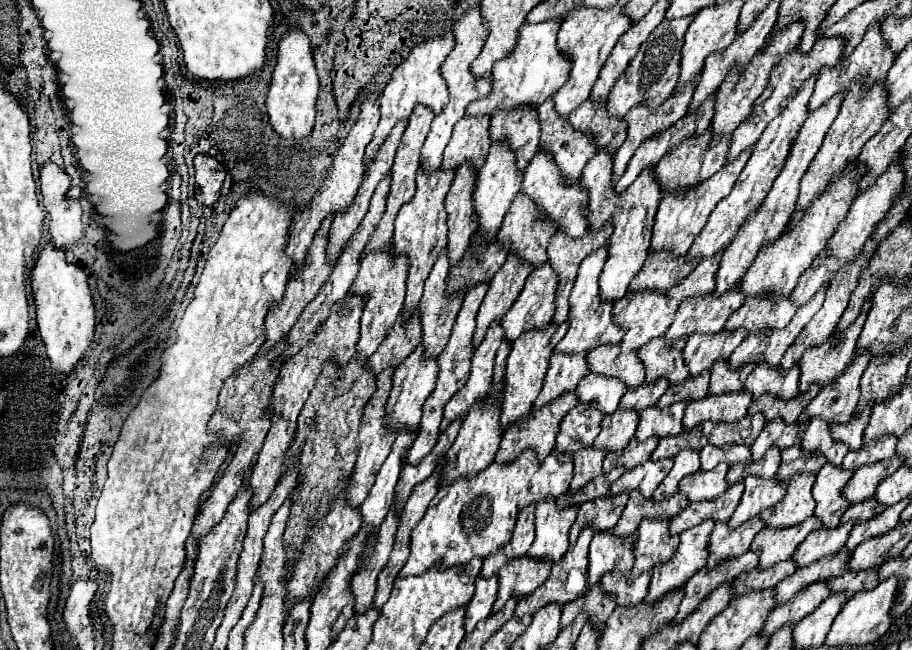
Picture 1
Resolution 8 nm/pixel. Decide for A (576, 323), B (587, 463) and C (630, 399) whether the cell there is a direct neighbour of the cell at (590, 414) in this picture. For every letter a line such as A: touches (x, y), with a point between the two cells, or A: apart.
A: apart
B: touches (581, 447)
C: apart

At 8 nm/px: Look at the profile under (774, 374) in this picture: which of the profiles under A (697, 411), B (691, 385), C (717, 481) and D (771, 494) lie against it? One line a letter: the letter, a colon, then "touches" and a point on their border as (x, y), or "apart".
A: touches (749, 390)
B: apart
C: apart
D: apart

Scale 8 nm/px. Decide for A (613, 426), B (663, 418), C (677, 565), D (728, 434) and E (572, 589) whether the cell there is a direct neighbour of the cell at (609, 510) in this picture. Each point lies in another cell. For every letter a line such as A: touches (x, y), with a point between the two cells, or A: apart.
A: apart
B: apart
C: apart
D: apart
E: touches (582, 529)

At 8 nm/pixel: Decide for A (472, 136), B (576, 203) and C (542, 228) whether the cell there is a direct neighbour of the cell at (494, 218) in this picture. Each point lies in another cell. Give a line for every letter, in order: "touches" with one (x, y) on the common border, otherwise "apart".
A: touches (486, 157)
B: touches (522, 180)
C: touches (507, 211)

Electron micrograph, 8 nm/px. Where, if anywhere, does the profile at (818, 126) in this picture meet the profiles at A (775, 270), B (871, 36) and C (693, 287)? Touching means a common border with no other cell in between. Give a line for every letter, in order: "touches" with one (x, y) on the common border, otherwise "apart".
A: touches (760, 249)
B: touches (828, 99)
C: touches (718, 269)

